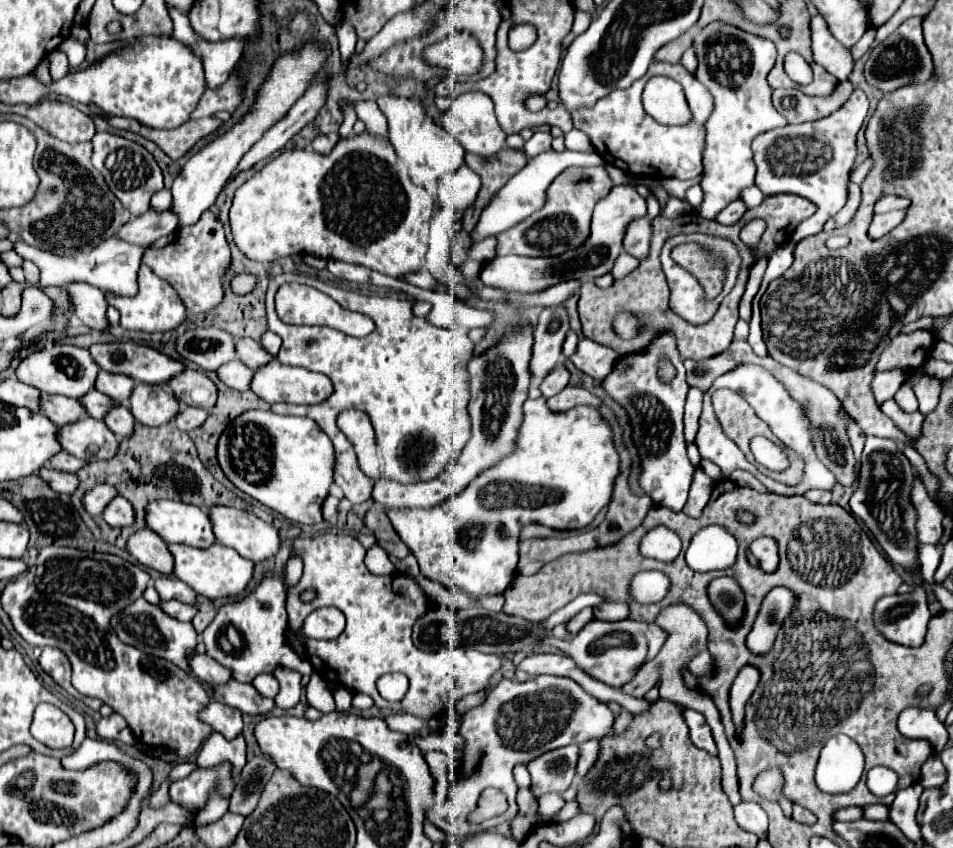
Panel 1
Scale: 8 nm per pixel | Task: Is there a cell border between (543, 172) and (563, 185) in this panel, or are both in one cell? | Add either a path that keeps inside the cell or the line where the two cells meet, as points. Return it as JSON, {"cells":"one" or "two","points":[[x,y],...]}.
{"cells":"two","points":[[533,213],[543,208],[543,205],[546,203],[546,192],[549,185],[557,178],[557,175],[564,173],[565,169],[576,166],[598,166]]}

